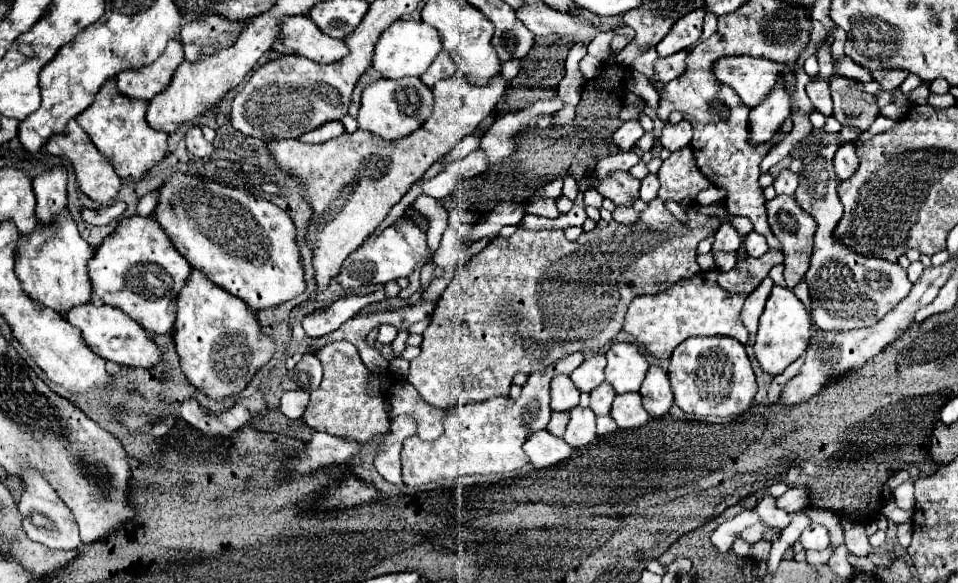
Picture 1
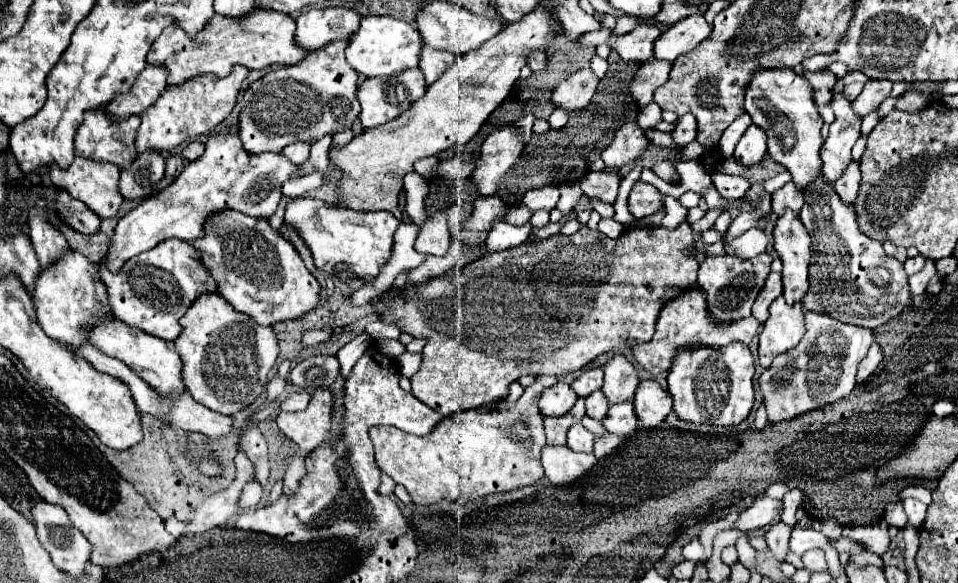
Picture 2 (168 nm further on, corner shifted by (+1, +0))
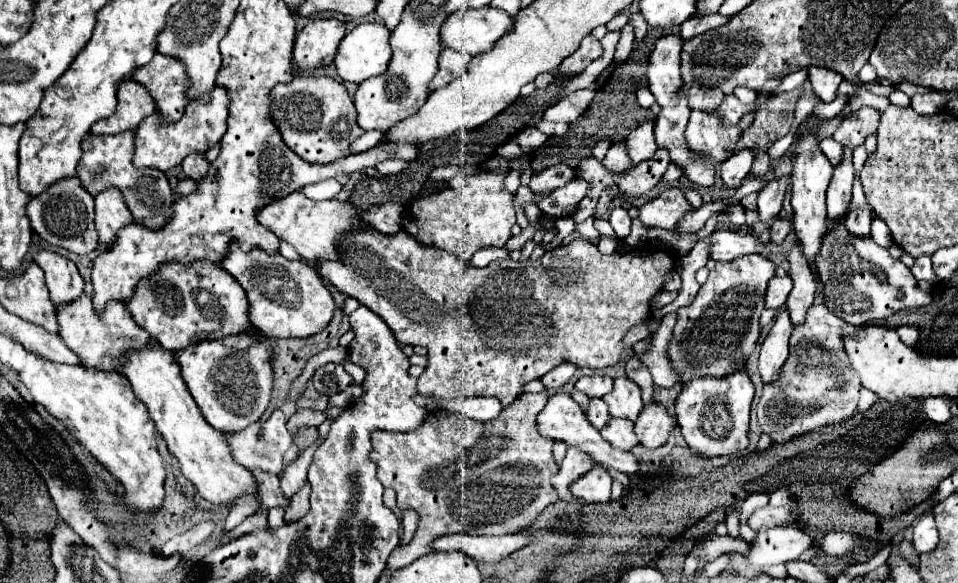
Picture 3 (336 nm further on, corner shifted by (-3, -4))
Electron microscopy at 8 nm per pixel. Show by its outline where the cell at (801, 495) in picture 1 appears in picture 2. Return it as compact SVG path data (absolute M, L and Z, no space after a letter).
M759 495L749 509L739 513L739 519L733 523L733 529L751 531L751 529L765 527L775 519L779 509L781 509L781 503L777 499L769 499L765 495Z

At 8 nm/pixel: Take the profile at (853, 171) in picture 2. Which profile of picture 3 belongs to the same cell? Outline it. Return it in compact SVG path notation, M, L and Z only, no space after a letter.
M849 207L847 217L845 217L845 225L849 227L853 235L869 235L871 221L873 221L873 211L869 207L867 209Z

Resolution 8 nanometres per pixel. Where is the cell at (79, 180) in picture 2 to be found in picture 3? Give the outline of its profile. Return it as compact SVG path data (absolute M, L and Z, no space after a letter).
M107 187L95 195L95 227L99 231L101 243L111 245L117 231L131 221L133 215L127 209L117 187Z

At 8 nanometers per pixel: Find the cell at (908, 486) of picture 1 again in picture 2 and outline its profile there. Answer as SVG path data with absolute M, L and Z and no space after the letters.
M905 499L905 501L903 501L903 507L905 507L905 511L907 511L907 521L909 521L909 525L915 527L915 529L919 529L919 527L923 525L925 515L927 515L927 505L921 503L921 501L917 501L917 499Z

